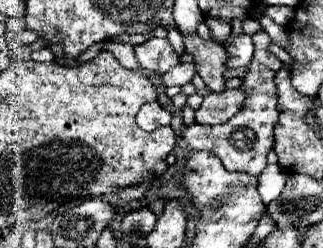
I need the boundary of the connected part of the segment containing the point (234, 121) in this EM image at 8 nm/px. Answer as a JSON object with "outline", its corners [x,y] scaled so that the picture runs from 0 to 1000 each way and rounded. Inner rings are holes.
{"outline":[[[802,121],[783,137],[783,177],[789,177],[789,226],[771,258],[771,290],[752,315],[746,355],[759,355],[759,419],[752,435],[697,500],[672,508],[567,508],[560,532],[542,540],[548,597],[573,613],[598,605],[647,605],[678,645],[690,669],[715,694],[765,694],[783,710],[802,710],[814,677],[827,669],[827,621],[845,597],[845,516],[858,500],[858,347],[851,347],[851,298],[876,266],[870,242],[858,242],[833,210],[839,153],[827,129]]]}

